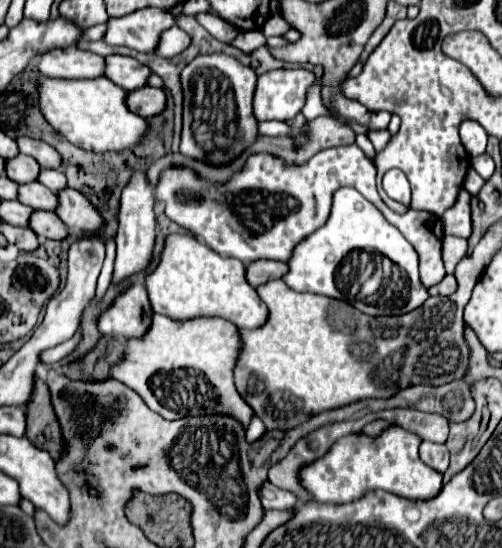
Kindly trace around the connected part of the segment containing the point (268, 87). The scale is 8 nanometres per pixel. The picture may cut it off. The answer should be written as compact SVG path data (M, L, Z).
M276 68L258 76L254 92L254 114L262 120L292 120L302 112L308 90L316 76L304 68Z

